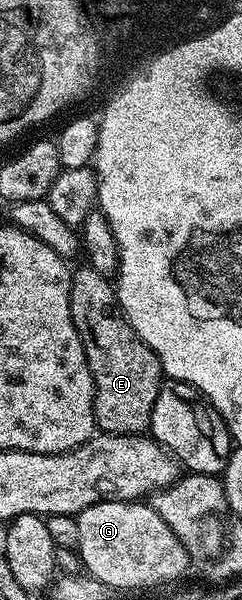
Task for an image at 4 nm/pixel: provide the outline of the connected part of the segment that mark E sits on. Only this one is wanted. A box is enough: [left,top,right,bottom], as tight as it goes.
[69,267,165,434]

